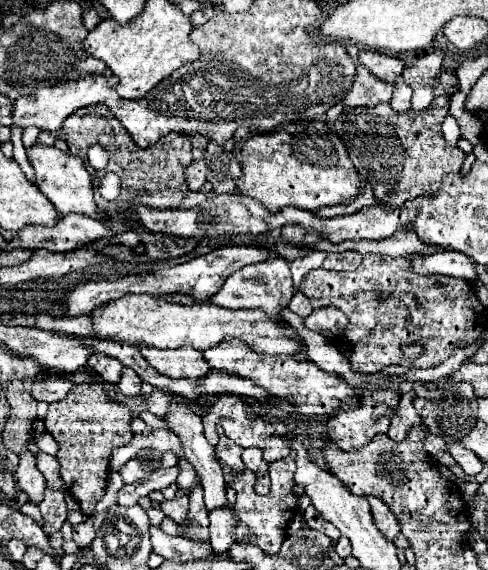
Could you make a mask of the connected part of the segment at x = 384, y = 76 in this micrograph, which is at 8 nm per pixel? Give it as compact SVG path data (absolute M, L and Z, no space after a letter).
M380 52L360 54L358 62L364 64L376 78L380 78L382 82L388 82L388 84L394 84L400 78L402 70L404 70L404 62L402 60L390 58L390 56L380 54Z

